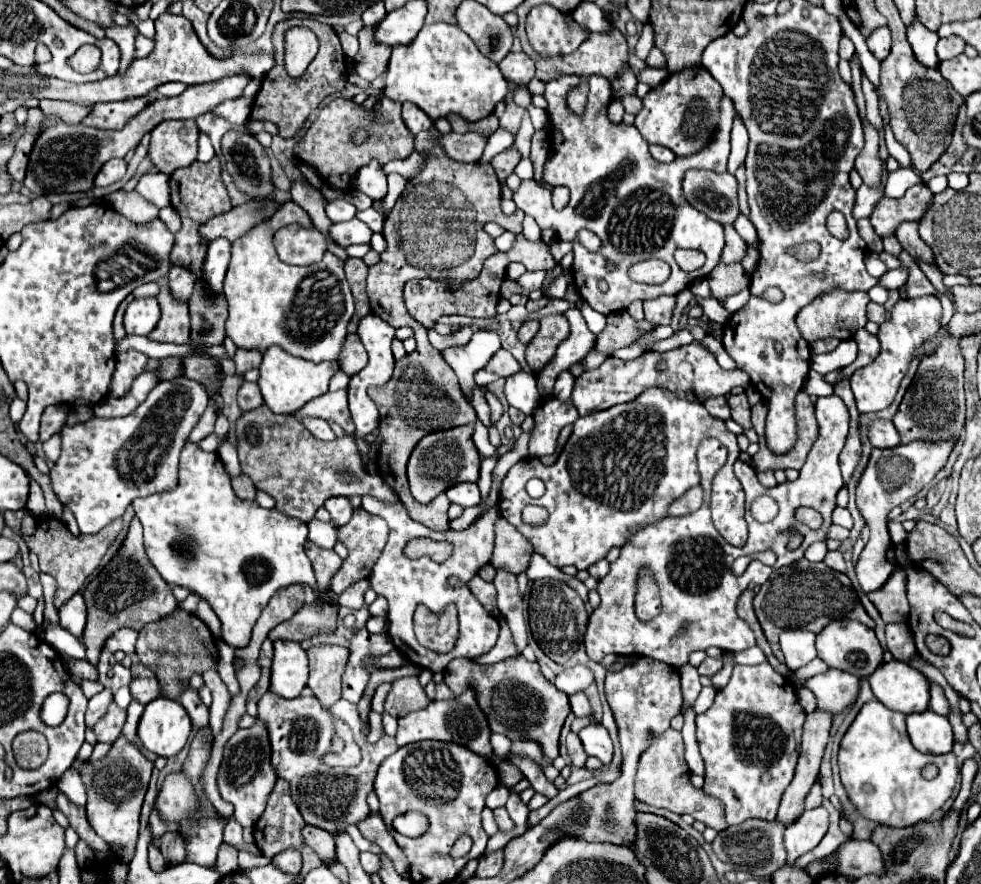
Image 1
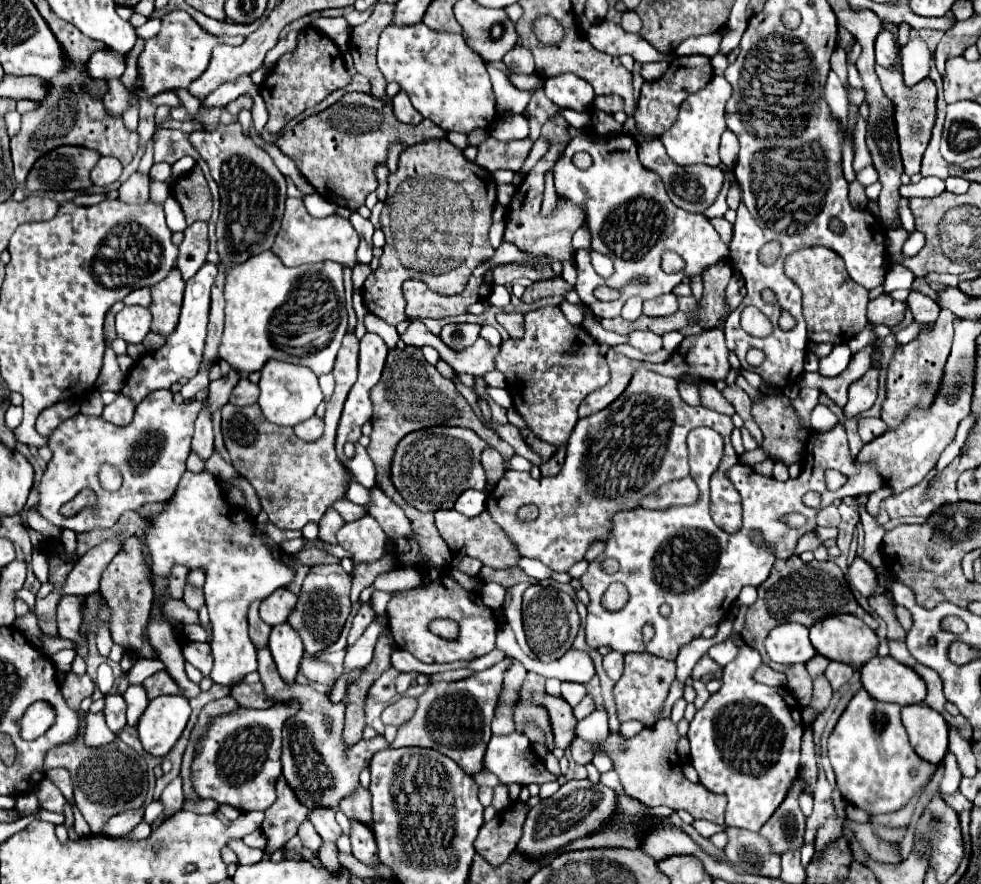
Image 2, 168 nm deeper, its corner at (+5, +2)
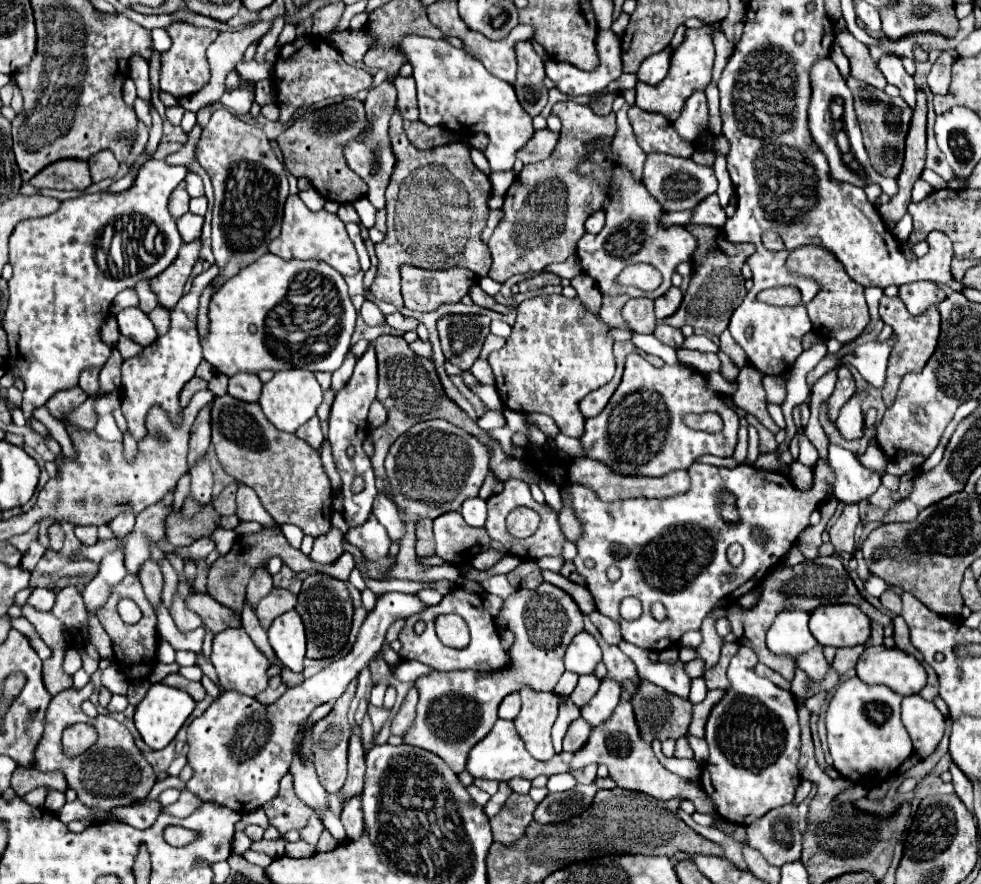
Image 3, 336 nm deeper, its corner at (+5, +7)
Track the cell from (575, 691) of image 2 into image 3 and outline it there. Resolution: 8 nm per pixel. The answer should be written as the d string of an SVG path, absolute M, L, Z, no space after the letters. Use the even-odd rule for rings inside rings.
M564 672L562 678L560 678L560 682L556 684L554 692L558 692L558 694L572 694L572 690L576 688L576 682L578 682L578 674Z

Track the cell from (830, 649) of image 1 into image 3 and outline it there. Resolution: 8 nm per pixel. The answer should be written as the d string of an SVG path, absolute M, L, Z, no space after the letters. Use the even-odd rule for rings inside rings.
M828 604L810 614L810 632L822 646L858 646L870 636L870 618L852 604Z

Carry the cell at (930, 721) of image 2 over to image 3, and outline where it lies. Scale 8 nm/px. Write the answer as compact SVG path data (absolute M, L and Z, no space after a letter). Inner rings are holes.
M912 694L902 700L902 722L920 756L930 756L944 736L946 718L920 694Z

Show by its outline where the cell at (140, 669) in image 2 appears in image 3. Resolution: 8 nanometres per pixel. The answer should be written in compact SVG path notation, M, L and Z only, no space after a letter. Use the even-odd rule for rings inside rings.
M161 640L158 645L158 661L164 664L171 664L175 662L176 651L168 644L168 642Z

